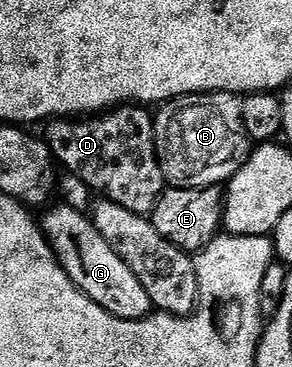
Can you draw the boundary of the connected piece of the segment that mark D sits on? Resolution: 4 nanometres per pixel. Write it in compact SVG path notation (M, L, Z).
M125 105L91 117L54 119L44 129L42 138L63 170L78 173L97 196L130 209L130 213L151 216L166 184L158 161L156 120L147 106Z

